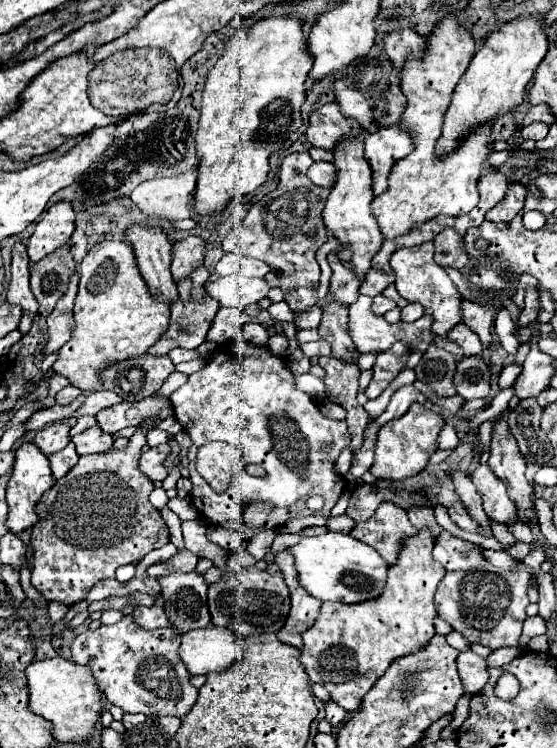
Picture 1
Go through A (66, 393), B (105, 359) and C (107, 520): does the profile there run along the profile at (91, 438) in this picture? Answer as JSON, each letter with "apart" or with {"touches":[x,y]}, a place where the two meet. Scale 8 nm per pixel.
{"A":"apart","B":"apart","C":{"touches":[95,453]}}

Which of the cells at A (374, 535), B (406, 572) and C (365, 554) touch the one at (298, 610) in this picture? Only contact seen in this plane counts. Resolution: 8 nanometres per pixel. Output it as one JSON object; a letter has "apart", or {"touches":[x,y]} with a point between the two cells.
{"A":"apart","B":{"touches":[311,626]},"C":{"touches":[298,581]}}

